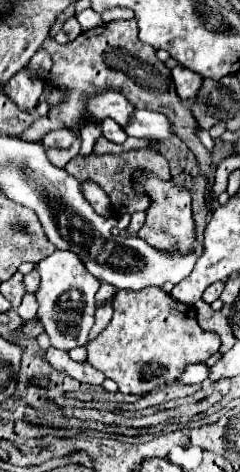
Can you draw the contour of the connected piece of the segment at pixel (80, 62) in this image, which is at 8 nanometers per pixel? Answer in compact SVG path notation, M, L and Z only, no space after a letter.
M119 20L119 22L109 22L101 24L93 30L81 32L73 44L59 44L55 38L47 36L43 50L49 52L53 60L53 68L49 72L49 82L53 86L65 86L65 102L61 106L51 106L49 112L41 118L37 118L19 138L25 138L27 142L39 142L41 136L45 136L51 130L63 128L63 126L85 126L85 102L93 94L101 94L101 90L121 90L123 96L135 106L135 108L147 108L147 110L157 110L169 116L169 120L175 124L175 132L181 140L187 142L187 146L193 150L197 156L197 162L201 166L201 172L209 178L207 192L211 190L213 184L213 166L209 152L201 144L201 140L195 134L195 118L189 114L189 108L177 98L177 92L173 90L173 78L169 78L169 68L157 60L155 52L151 46L145 46L137 38L137 20Z

